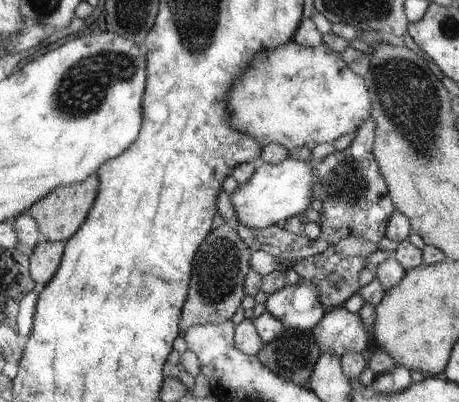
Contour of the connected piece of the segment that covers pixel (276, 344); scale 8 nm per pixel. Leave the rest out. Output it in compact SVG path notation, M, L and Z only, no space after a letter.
M285 328L273 342L264 344L256 354L264 364L283 380L304 386L310 381L315 363L319 360L319 346L311 329Z

